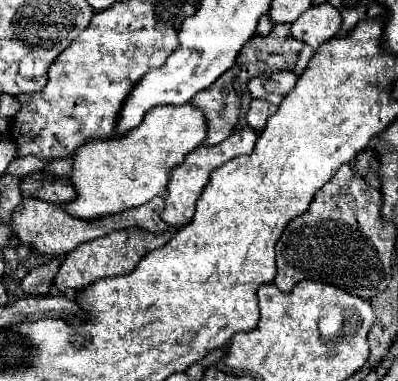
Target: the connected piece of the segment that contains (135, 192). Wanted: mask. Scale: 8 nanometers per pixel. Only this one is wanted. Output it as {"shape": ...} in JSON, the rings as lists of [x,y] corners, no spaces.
{"shape":[[[159,105],[147,111],[147,117],[143,117],[141,125],[131,129],[127,135],[113,137],[113,139],[97,139],[81,145],[73,155],[73,169],[71,169],[71,183],[75,183],[75,201],[63,203],[63,209],[83,221],[97,221],[107,215],[121,213],[125,209],[139,207],[147,201],[151,201],[157,195],[165,195],[169,173],[189,155],[189,151],[197,149],[205,139],[205,119],[199,109],[193,105]]]}

